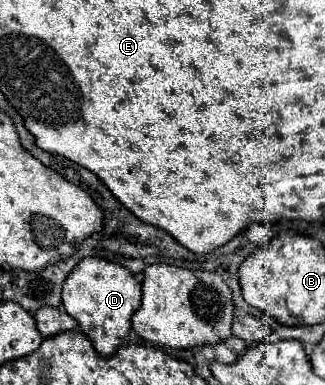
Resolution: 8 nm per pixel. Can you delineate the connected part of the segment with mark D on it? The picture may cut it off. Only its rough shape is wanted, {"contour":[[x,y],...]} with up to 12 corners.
{"contour":[[96,256],[66,278],[62,304],[104,356],[140,308],[130,270]]}

